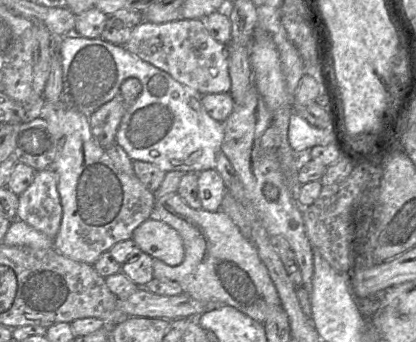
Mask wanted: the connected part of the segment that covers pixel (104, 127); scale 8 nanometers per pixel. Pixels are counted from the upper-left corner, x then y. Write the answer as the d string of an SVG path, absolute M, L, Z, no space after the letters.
M137 78L127 79L121 85L120 92L89 117L92 135L104 150L116 143L116 134L121 120L141 89L141 83Z

